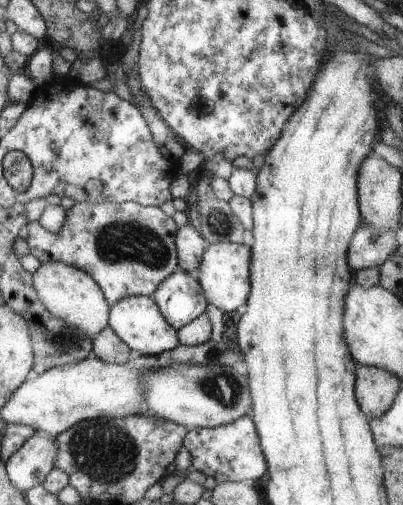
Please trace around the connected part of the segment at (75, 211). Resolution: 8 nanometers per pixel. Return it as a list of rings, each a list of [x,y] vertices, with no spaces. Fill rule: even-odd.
[[[134,201],[100,204],[77,202],[67,210],[66,222],[56,234],[48,232],[38,220],[29,222],[27,226],[29,234],[26,242],[34,258],[41,263],[52,260],[87,272],[96,281],[110,306],[125,296],[152,297],[156,287],[178,270],[175,246],[177,226],[172,217],[164,214],[160,207],[148,207]]]

